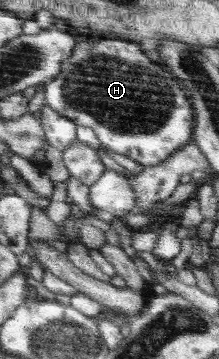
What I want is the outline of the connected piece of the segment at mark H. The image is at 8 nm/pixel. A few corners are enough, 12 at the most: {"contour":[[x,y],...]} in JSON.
{"contour":[[87,41],[41,88],[103,149],[158,165],[192,103],[137,43]]}

